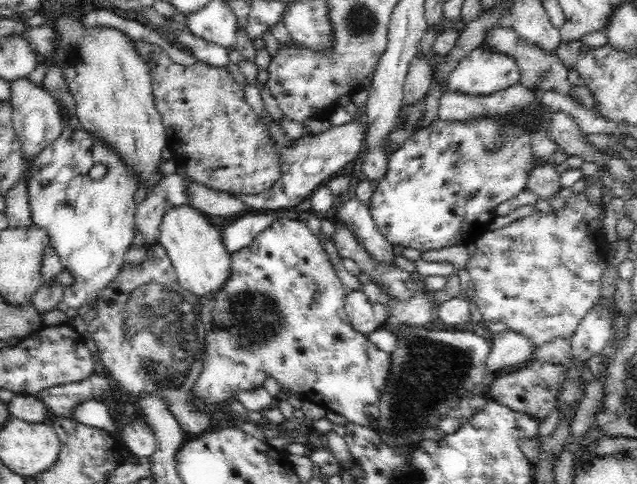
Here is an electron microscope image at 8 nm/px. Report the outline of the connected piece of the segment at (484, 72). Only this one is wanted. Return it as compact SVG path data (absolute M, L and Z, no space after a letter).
M478 46L456 61L451 73L446 78L450 90L471 96L485 96L502 92L504 89L522 85L522 77L517 61L506 54L494 53L488 46Z

